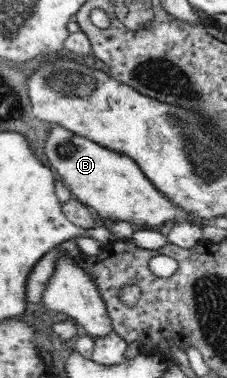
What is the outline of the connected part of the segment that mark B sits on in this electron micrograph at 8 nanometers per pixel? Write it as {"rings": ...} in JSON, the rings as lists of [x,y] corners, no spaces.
{"rings":[[[61,125],[54,126],[44,150],[49,160],[47,164],[63,176],[63,183],[83,204],[95,208],[103,218],[111,218],[113,222],[125,220],[130,224],[151,227],[176,224],[181,220],[177,203],[153,185],[131,156],[101,146]]]}

